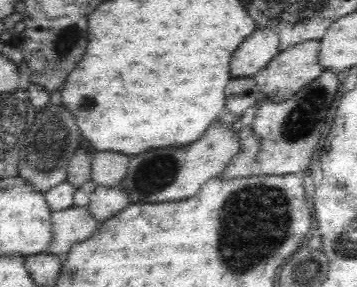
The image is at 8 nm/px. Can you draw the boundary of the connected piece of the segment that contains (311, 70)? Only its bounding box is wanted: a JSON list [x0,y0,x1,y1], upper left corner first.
[253,40,324,102]

